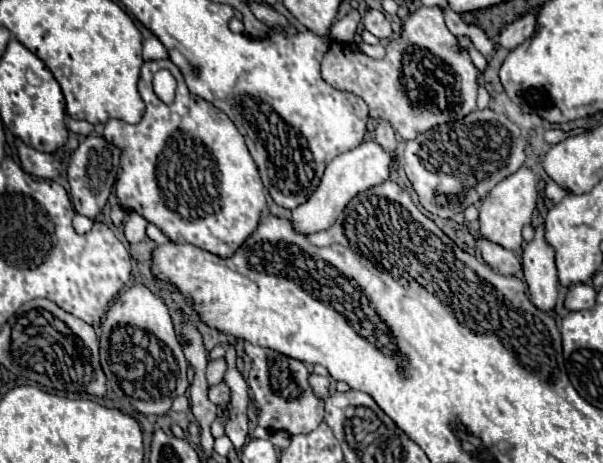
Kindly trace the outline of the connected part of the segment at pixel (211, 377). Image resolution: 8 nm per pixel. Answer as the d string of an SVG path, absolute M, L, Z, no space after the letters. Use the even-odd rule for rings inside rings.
M210 360L208 362L208 370L206 370L206 378L208 378L208 384L210 386L216 386L218 382L222 382L224 378L224 372L226 372L226 360Z

